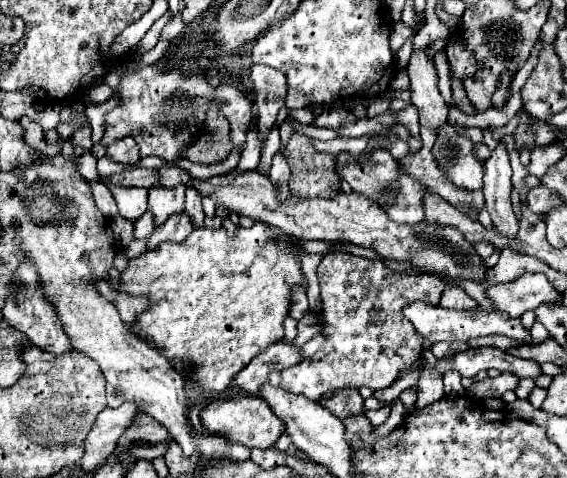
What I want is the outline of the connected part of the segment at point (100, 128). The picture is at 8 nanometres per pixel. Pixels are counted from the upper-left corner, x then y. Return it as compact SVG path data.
M113 95L102 104L87 105L87 117L91 119L91 129L93 129L93 143L99 143L105 131L105 113L112 111L119 104L119 98Z

